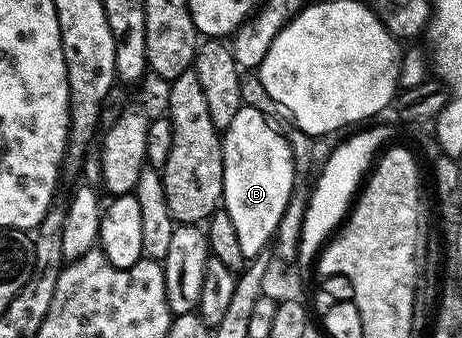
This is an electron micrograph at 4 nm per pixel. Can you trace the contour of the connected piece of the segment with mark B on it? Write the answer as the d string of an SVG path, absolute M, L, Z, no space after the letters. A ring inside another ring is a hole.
M252 106L241 107L237 116L233 116L229 128L222 131L223 139L223 200L222 209L229 212L229 220L233 220L233 229L237 231L237 240L241 244L244 259L250 260L264 253L272 245L277 228L281 224L281 216L296 193L295 157L291 155L291 146L282 133L274 130L272 119L266 114L257 112Z

